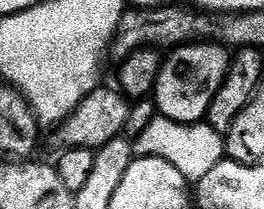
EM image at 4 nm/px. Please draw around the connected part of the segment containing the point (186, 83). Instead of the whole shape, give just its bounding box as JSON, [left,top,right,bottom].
[154,43,229,125]

